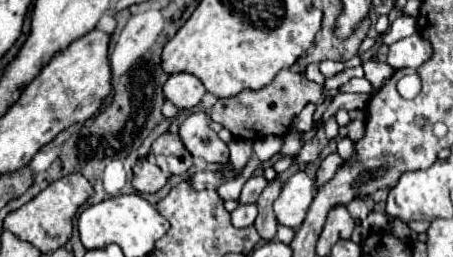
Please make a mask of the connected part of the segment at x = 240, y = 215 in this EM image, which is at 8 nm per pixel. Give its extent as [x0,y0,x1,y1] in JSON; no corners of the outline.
[231,205,257,229]

